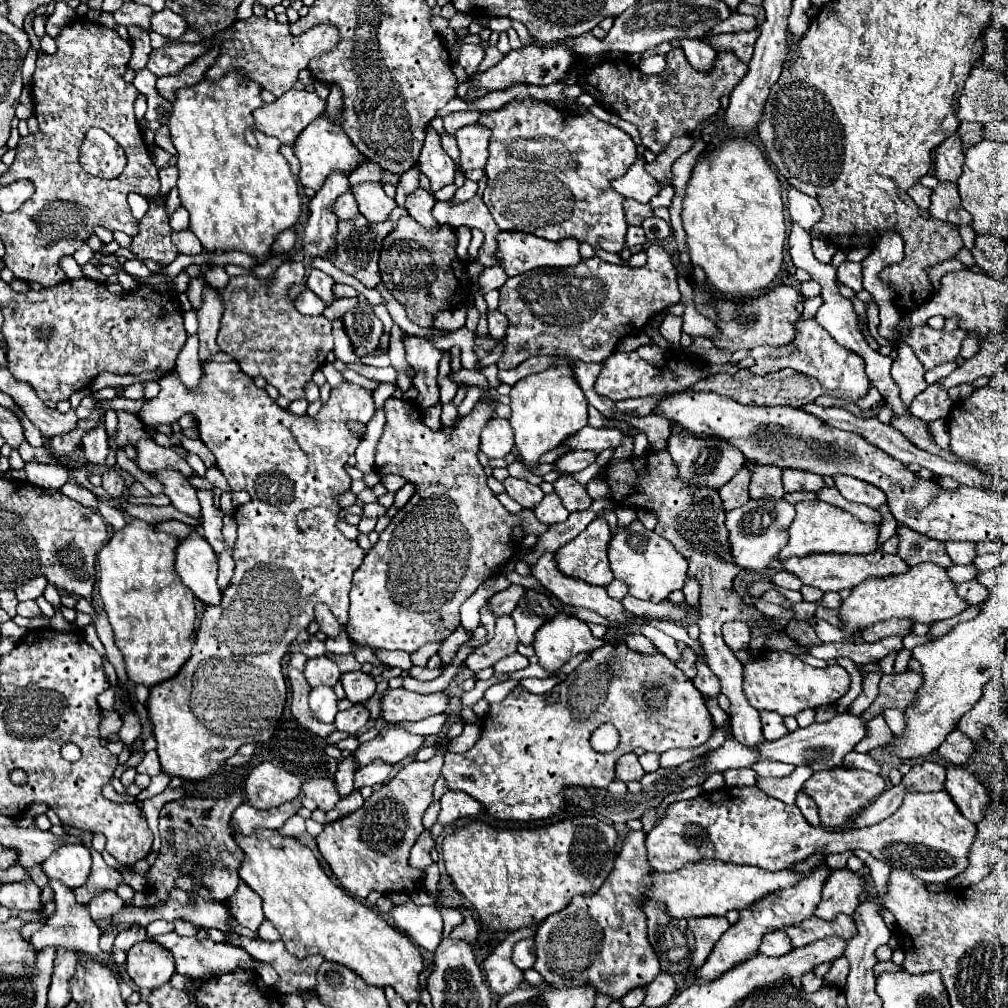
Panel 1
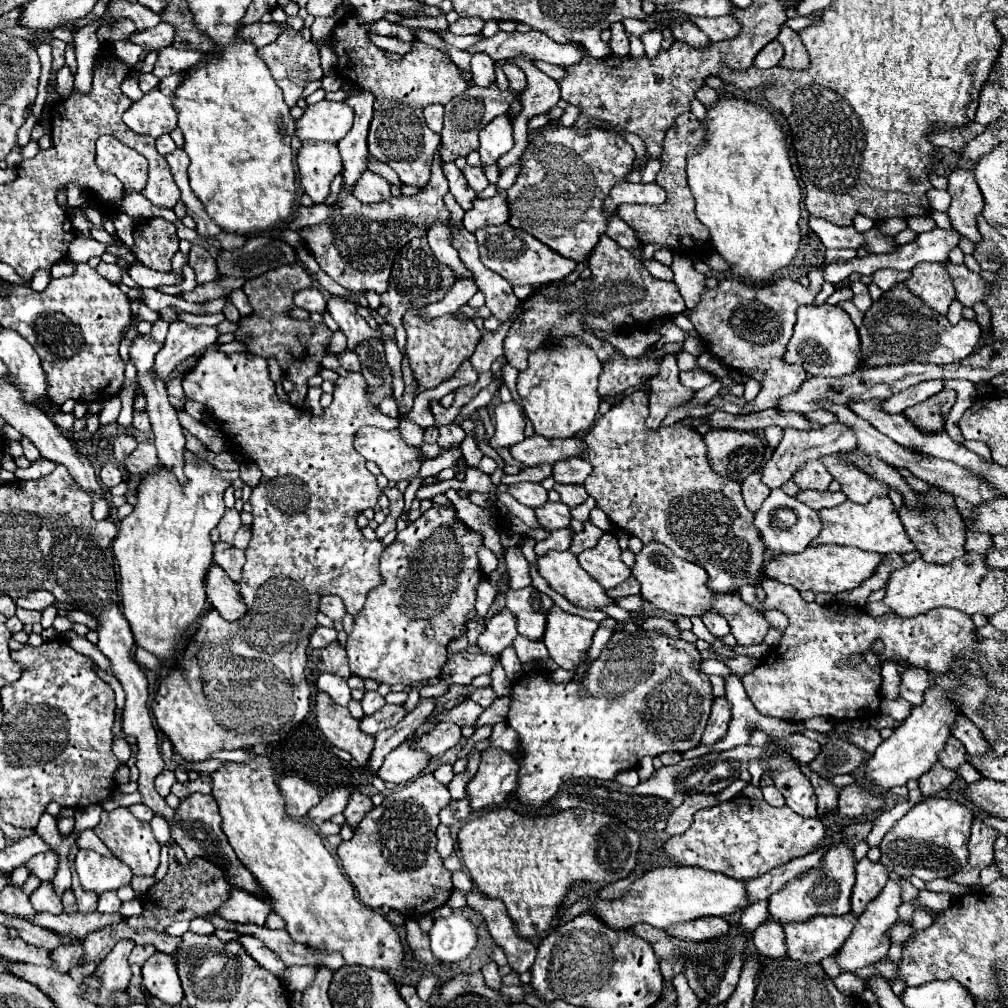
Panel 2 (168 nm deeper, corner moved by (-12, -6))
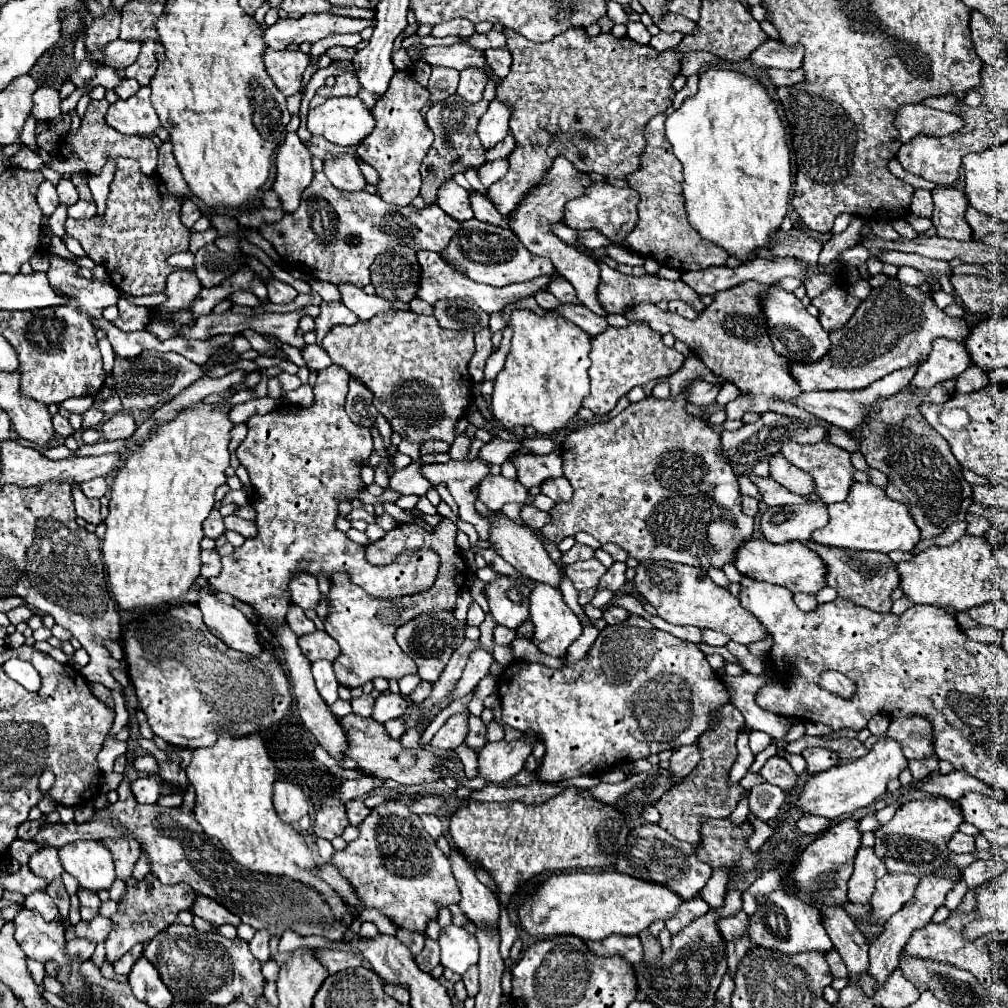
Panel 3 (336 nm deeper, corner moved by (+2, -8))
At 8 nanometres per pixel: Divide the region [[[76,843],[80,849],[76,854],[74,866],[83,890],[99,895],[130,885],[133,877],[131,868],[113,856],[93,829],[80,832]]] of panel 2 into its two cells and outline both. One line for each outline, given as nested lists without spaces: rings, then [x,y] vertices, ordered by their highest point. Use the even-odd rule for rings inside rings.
[[[91,828],[80,832],[77,835],[76,843],[80,849],[91,849],[108,858],[114,855]]]
[[[79,849],[75,859],[75,872],[83,890],[99,895],[130,885],[131,868],[114,856],[108,858],[91,849]]]

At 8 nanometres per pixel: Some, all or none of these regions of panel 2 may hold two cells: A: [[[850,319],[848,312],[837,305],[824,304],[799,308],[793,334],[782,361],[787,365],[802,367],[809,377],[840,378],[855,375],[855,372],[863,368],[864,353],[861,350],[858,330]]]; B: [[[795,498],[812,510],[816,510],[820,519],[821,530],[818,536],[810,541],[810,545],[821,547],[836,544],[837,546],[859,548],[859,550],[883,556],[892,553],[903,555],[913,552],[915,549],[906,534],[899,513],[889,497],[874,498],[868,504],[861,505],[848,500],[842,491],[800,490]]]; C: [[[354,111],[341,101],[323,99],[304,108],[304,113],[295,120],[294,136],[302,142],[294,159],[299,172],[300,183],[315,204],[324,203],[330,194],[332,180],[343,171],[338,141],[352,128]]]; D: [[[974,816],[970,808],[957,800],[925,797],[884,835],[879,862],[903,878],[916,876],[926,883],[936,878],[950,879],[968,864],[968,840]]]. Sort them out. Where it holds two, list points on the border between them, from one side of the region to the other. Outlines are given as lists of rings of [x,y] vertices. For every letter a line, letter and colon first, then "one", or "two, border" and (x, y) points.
A: one
B: two, border (847, 500), (840, 505), (823, 507), (817, 511)
C: two, border (302, 143), (308, 139), (336, 143)
D: one

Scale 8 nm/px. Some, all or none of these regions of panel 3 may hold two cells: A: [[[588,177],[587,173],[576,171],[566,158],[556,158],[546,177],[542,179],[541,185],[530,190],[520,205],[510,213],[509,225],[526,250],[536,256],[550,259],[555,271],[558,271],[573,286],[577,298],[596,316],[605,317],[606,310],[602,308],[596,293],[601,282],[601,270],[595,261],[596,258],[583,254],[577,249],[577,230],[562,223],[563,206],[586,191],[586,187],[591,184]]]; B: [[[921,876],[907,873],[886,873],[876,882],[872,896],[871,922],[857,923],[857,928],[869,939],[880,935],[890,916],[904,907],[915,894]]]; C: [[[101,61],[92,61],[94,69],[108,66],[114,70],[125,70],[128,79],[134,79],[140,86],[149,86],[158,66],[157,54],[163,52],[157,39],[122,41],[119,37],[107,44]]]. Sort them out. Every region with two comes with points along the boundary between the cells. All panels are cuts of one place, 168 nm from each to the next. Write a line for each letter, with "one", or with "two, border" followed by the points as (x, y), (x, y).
A: two, border (561, 222), (553, 222), (549, 229), (566, 243), (575, 245)
B: one
C: two, border (141, 43), (138, 47), (137, 56), (124, 69)

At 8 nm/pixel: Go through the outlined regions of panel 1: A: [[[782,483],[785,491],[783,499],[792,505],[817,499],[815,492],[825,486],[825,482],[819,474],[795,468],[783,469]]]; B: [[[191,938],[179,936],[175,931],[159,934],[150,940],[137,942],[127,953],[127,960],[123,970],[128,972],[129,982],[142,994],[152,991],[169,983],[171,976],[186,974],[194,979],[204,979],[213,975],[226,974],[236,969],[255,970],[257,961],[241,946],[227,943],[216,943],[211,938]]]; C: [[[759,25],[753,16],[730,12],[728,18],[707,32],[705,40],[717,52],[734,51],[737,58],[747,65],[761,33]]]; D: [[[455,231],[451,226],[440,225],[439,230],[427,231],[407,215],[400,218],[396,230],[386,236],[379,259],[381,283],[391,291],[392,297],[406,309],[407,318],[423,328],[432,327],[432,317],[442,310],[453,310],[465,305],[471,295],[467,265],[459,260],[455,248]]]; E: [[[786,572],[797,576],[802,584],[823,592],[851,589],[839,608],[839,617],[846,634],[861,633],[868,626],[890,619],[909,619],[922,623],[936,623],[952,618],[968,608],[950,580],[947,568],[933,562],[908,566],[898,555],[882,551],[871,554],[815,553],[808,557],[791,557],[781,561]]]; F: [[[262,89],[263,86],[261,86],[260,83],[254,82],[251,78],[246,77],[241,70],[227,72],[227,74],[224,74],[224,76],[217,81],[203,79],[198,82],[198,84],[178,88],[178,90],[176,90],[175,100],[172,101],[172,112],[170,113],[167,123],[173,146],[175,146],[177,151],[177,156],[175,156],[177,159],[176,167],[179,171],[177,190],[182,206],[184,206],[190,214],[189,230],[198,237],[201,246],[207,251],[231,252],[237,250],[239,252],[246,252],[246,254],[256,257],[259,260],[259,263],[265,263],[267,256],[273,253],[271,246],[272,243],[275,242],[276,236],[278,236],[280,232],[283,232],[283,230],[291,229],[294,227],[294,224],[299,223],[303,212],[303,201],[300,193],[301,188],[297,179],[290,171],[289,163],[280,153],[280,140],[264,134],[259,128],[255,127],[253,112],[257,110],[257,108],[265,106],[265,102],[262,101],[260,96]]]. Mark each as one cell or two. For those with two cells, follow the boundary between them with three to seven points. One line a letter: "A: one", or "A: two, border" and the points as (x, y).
A: two, border (785, 492), (811, 490), (814, 493)
B: two, border (150, 940), (153, 940), (169, 951), (174, 961), (175, 971)
C: two, border (757, 28), (717, 33), (714, 36), (705, 37)
D: one
E: two, border (908, 566), (901, 573), (893, 573), (884, 577), (868, 577), (851, 589)
F: one

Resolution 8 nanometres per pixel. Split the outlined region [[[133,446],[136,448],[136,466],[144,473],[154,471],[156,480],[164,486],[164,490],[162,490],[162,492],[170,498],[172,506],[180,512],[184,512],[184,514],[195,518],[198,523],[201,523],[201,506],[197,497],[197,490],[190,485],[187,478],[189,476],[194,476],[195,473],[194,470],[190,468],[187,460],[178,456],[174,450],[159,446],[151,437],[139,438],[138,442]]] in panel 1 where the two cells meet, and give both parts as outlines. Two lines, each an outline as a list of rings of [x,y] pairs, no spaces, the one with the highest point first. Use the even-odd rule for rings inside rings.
[[[151,437],[139,438],[133,446],[136,448],[136,466],[144,473],[172,468],[187,477],[195,475],[185,458],[181,458],[170,448],[159,446]]]
[[[172,468],[156,470],[154,476],[164,486],[162,492],[170,498],[174,508],[201,523],[201,506],[198,501],[197,490],[190,485],[187,476]]]

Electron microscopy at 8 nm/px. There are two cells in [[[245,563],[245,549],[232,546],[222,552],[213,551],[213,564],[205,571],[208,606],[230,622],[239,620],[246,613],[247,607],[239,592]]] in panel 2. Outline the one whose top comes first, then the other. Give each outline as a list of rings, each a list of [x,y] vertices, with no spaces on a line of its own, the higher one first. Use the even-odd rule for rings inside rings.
[[[228,548],[226,550],[213,551],[213,563],[219,564],[222,569],[230,576],[230,579],[236,583],[242,579],[242,571],[246,563],[245,549]]]
[[[213,563],[205,571],[207,603],[221,614],[222,618],[234,622],[246,613],[246,604],[239,592],[239,583],[230,579],[219,564]]]

